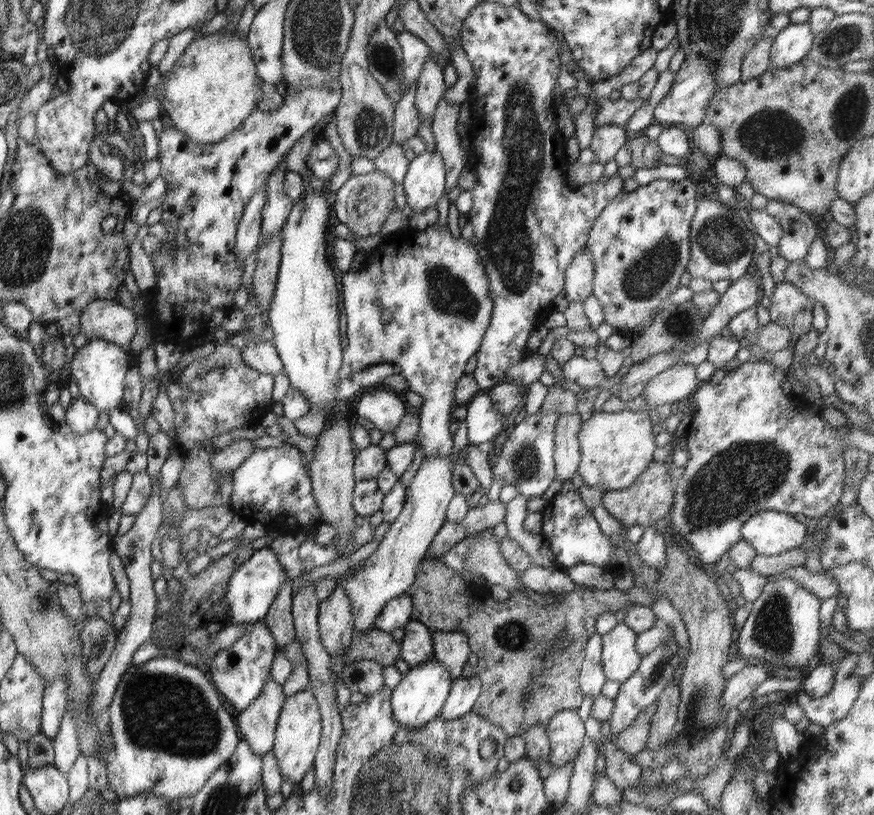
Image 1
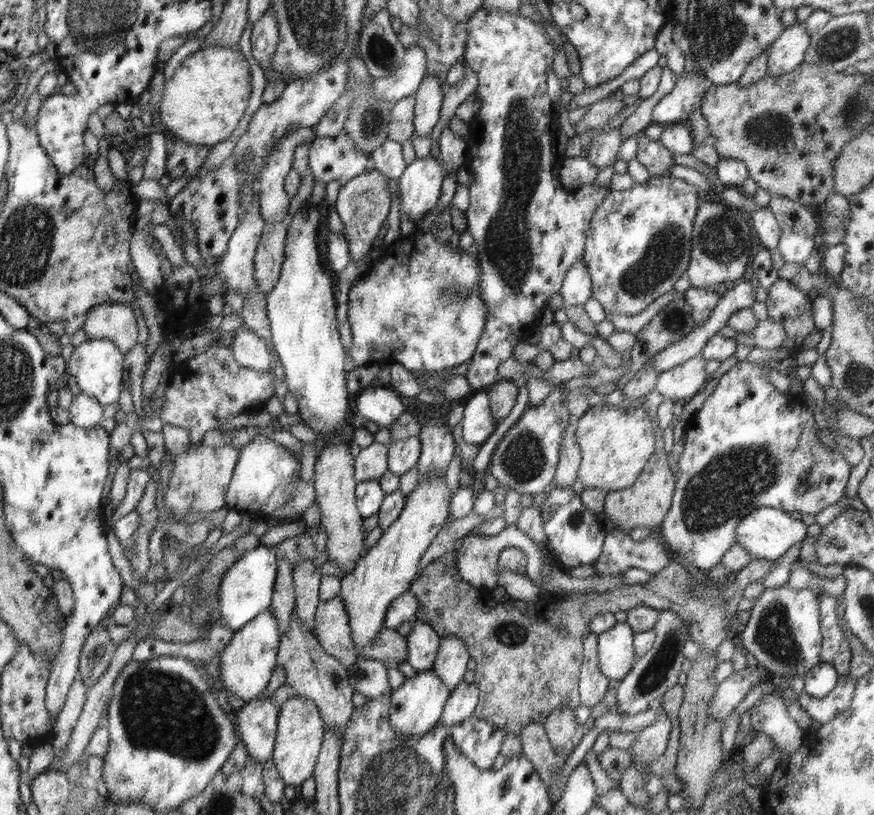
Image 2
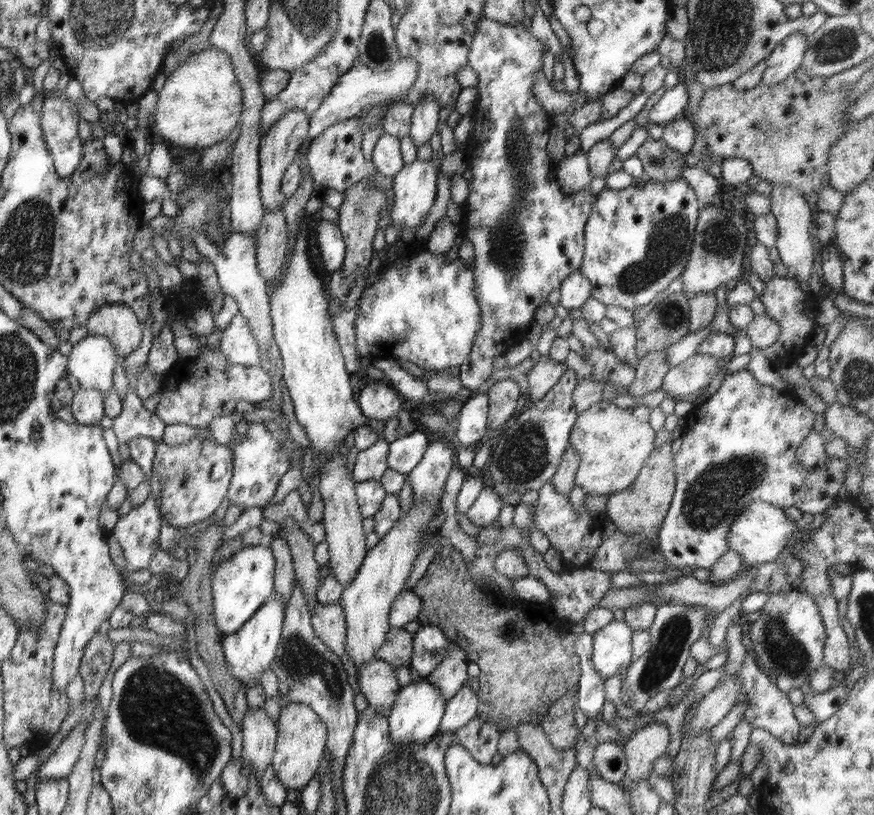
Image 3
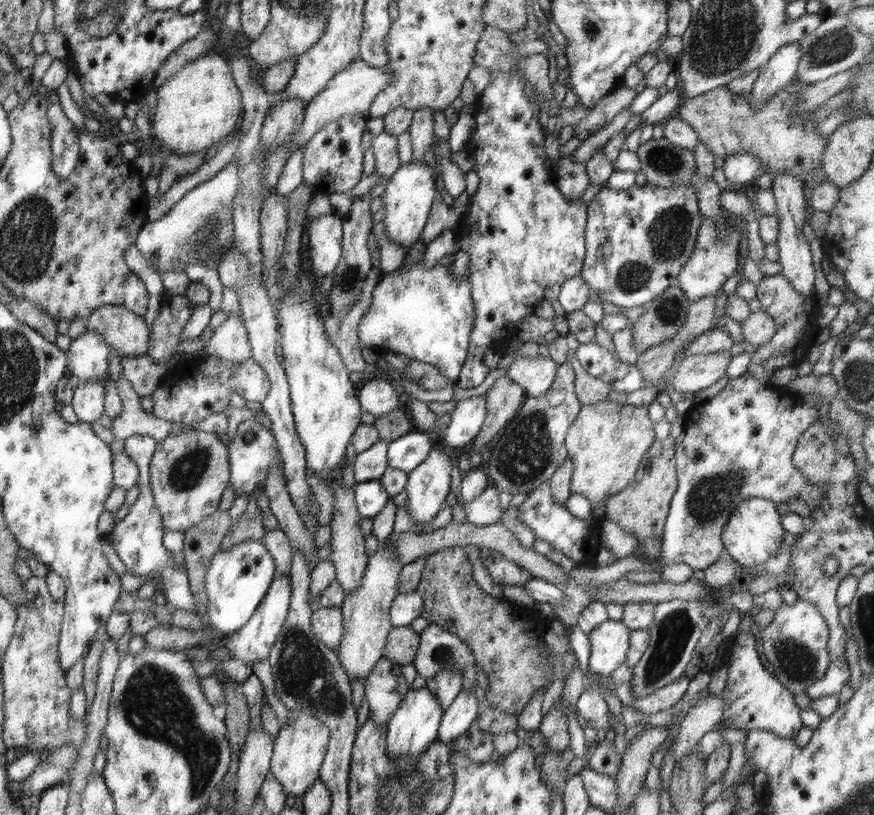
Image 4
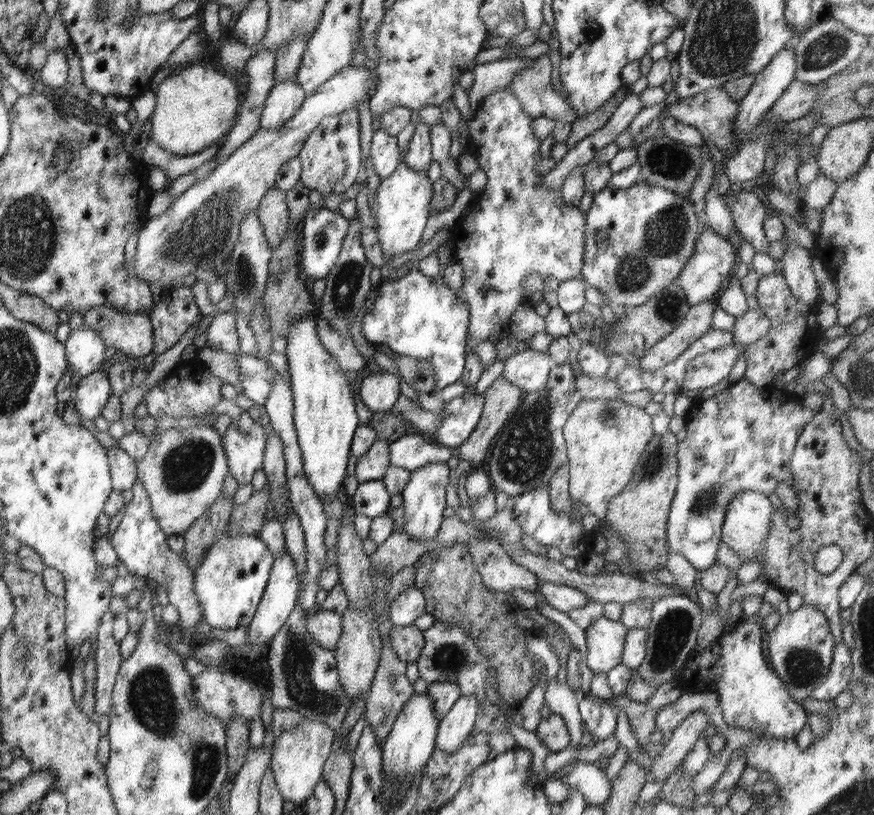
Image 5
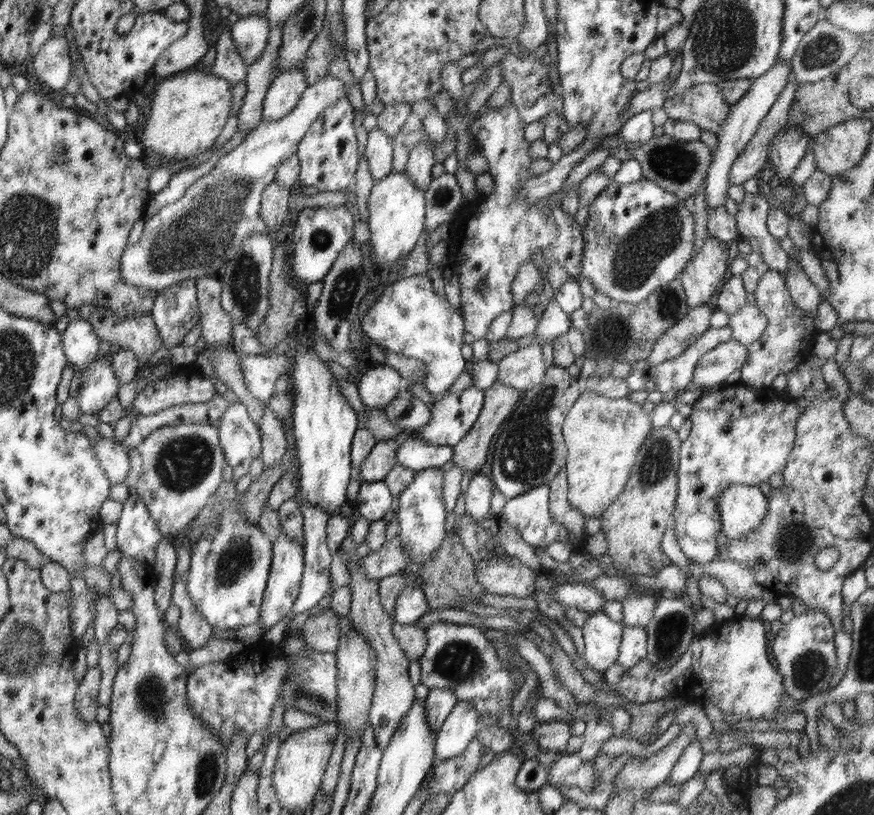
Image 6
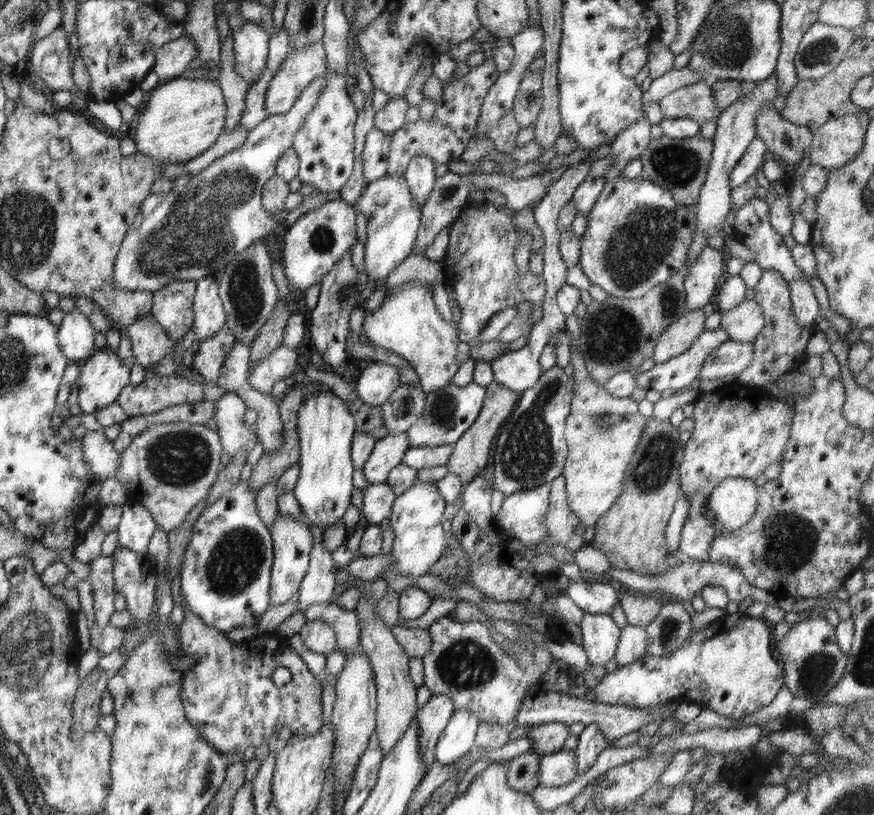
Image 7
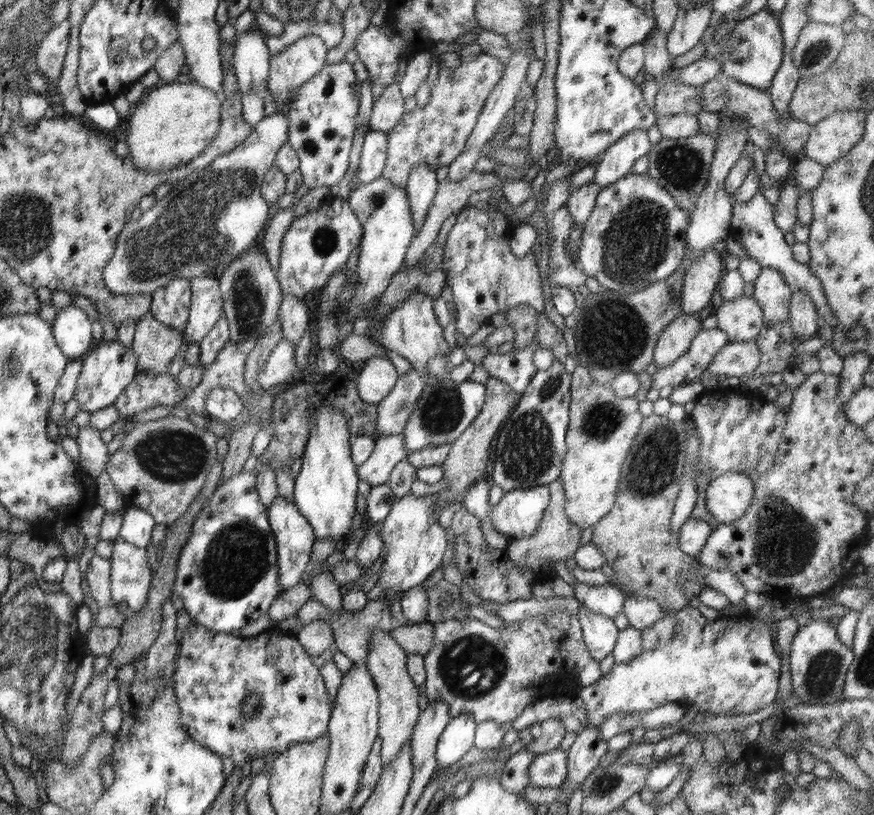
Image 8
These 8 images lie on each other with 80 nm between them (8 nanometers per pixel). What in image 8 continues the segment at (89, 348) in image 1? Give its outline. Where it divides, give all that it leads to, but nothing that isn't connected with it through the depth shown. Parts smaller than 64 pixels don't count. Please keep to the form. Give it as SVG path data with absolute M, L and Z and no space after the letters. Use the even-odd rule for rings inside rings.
M73 304L66 309L58 309L53 325L53 333L57 339L57 344L62 352L72 360L84 356L94 338L92 338L92 322L89 316Z

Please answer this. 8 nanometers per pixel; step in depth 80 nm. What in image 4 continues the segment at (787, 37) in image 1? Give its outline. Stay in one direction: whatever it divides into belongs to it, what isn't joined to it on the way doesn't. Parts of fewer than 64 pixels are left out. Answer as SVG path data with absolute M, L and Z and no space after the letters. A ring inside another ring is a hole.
M799 41L785 44L774 53L774 56L762 67L762 73L756 78L750 92L751 107L757 109L762 103L767 103L770 97L796 78L802 53Z

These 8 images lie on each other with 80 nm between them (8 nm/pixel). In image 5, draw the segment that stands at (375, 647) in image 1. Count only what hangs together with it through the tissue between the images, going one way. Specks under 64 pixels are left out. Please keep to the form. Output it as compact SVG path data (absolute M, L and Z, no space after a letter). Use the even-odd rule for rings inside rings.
M414 625L393 626L389 632L391 648L395 650L395 656L406 663L415 663L422 654L425 644L423 632Z

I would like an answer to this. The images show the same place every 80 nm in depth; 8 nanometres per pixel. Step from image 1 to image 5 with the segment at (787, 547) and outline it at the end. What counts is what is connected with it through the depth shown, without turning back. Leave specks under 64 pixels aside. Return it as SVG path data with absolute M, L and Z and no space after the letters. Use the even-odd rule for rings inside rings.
M743 490L729 502L726 516L721 528L721 537L729 548L744 562L752 560L760 555L764 549L764 541L768 539L768 533L773 522L774 508L768 497L761 492Z

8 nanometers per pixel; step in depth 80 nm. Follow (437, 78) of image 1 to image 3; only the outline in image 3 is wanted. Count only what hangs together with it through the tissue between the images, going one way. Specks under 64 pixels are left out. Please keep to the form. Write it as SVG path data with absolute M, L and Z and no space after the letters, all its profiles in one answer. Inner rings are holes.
M424 97L415 104L409 137L412 138L416 148L426 144L434 134L438 122L440 122L438 112L441 109L439 100L434 97Z

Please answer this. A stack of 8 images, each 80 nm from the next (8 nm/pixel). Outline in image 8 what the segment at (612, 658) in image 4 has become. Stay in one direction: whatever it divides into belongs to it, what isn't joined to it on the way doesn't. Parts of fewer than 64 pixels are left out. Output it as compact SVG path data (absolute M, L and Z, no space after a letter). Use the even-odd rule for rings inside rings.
M583 604L579 607L576 617L581 624L583 641L586 643L590 656L599 662L606 656L610 656L620 631L614 619L590 612L590 609Z

